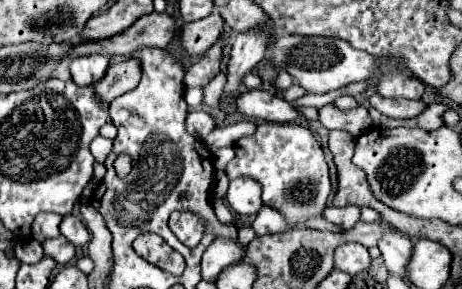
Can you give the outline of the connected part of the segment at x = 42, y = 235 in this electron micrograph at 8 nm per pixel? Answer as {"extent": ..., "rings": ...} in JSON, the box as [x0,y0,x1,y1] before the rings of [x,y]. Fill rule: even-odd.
{"extent":[32,213,62,243],"rings":[[[58,213],[36,215],[36,219],[32,223],[32,237],[40,243],[44,243],[50,237],[58,237],[60,235],[60,229],[58,229],[60,221],[62,221],[62,217]]]}

